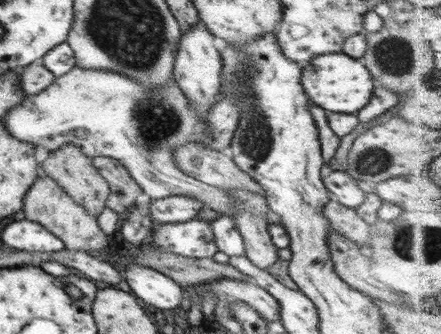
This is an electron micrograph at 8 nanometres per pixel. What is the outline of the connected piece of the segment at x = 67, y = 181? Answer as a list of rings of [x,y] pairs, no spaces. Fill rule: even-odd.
[[[66,144],[48,153],[47,159],[41,166],[42,172],[52,177],[79,205],[85,207],[85,211],[93,217],[98,215],[106,207],[106,201],[110,194],[110,187],[106,179],[94,166],[92,158],[87,157],[76,145]]]

